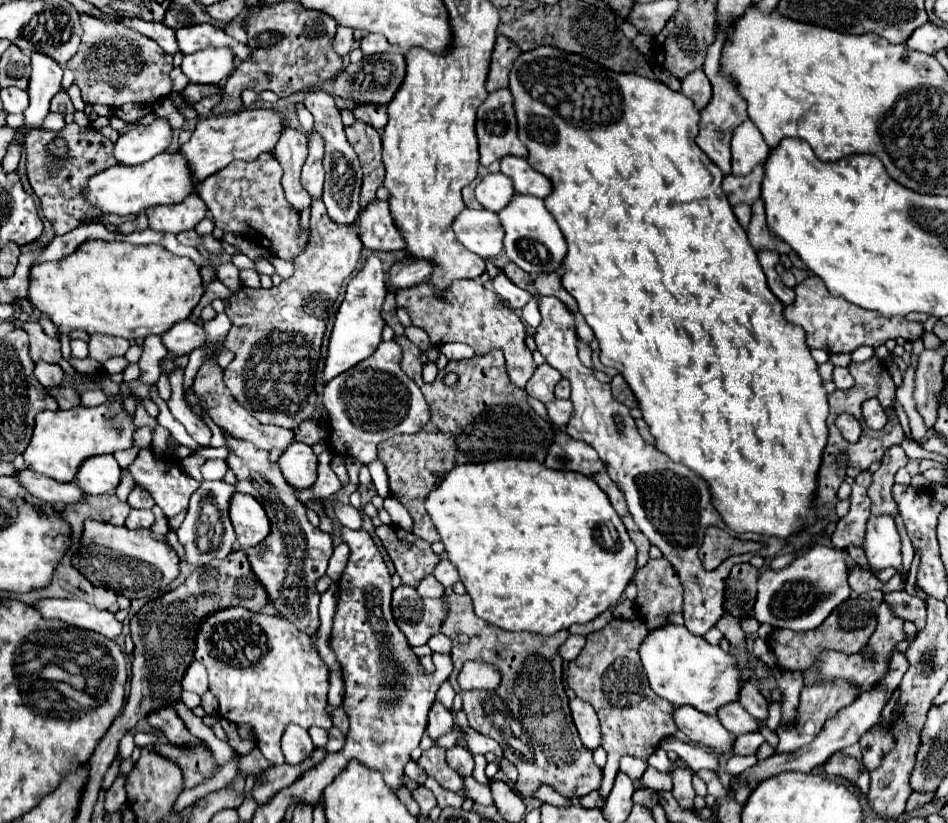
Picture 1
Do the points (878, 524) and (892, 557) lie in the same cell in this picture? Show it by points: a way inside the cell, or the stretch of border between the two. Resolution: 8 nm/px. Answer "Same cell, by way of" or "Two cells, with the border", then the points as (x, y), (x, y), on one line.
Same cell, by way of (883, 541)

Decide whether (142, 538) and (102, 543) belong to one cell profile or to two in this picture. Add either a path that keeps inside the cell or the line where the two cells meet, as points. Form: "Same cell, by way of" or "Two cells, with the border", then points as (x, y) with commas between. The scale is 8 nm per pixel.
Same cell, by way of (122, 543)

